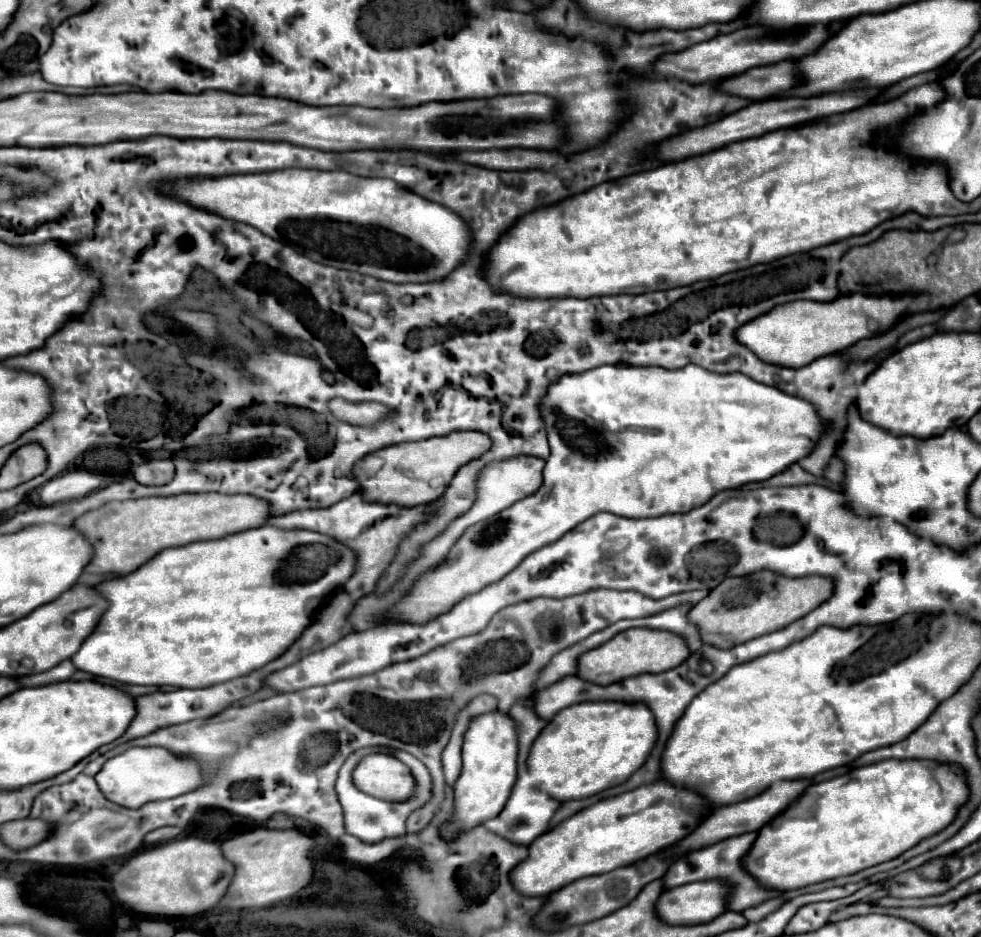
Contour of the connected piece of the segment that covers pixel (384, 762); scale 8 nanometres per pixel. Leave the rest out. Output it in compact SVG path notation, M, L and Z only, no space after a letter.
M371 754L355 768L355 786L389 802L409 800L417 788L411 770L391 754Z

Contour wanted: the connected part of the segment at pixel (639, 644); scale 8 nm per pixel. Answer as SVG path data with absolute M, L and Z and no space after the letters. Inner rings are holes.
M635 628L635 630L625 630L605 642L603 646L583 654L579 658L579 678L585 678L589 682L607 686L637 674L645 672L663 672L671 670L679 664L683 664L689 658L689 646L683 636L667 632L667 630L653 630L653 628Z

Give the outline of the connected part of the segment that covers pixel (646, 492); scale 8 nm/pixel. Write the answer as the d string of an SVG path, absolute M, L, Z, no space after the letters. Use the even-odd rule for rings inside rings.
M607 364L579 376L563 376L549 386L541 414L551 444L541 488L497 516L471 526L451 548L447 560L421 576L411 594L387 614L387 620L423 624L439 616L439 612L447 612L463 596L501 580L525 556L559 540L565 532L599 512L625 518L689 512L703 506L721 490L769 480L809 456L825 432L825 422L807 400L759 384L743 374L713 374L695 364L679 368L679 372Z

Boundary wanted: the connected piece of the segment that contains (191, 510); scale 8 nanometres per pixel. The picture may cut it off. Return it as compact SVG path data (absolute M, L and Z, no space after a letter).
M179 494L165 498L139 498L109 502L83 514L75 528L81 530L95 548L87 572L129 574L167 548L191 544L195 540L215 540L235 532L265 526L271 518L271 504L251 494Z

